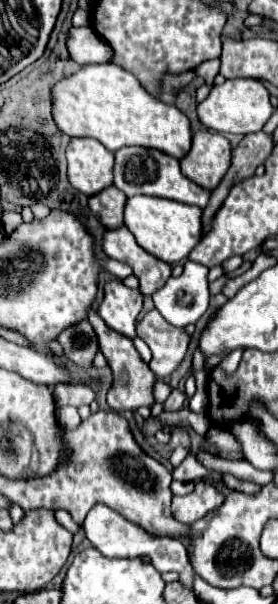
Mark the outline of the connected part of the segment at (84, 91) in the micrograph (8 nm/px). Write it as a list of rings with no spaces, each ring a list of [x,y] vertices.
[[[113,63],[87,65],[77,73],[63,77],[53,85],[51,101],[53,119],[63,133],[71,137],[93,137],[109,147],[109,151],[141,145],[183,159],[191,147],[189,119],[175,105],[153,99],[131,73]]]

